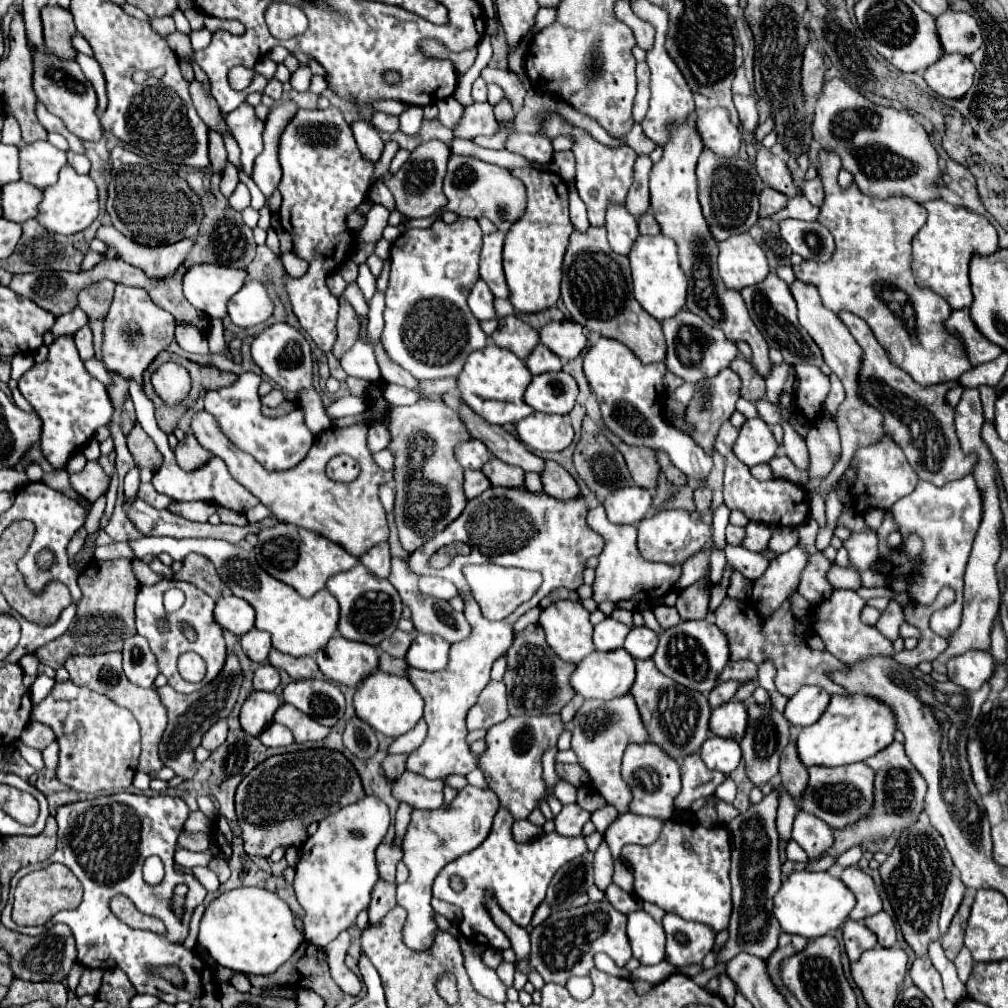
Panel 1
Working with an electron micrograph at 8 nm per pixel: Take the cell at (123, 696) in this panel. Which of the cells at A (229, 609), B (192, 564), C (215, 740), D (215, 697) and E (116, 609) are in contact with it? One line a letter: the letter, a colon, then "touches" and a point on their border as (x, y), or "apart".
A: apart
B: apart
C: apart
D: touches (165, 727)
E: touches (90, 654)

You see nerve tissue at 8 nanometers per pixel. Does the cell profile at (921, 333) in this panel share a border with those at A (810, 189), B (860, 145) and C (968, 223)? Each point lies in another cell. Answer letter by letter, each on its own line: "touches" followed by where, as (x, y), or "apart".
A: touches (823, 189)
B: touches (886, 197)
C: touches (911, 264)

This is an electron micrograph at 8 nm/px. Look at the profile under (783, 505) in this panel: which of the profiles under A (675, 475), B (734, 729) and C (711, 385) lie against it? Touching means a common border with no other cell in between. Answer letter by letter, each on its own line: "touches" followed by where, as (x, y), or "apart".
A: apart
B: apart
C: touches (716, 433)

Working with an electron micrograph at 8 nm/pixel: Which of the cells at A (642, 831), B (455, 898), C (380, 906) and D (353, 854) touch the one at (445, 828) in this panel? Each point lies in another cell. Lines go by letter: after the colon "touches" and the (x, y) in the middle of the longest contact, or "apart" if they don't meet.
A: apart
B: touches (464, 853)
C: touches (395, 894)
D: apart

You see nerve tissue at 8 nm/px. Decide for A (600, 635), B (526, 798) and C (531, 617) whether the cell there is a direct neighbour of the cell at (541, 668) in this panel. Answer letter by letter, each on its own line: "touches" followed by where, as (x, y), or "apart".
A: apart
B: touches (533, 715)
C: touches (526, 627)

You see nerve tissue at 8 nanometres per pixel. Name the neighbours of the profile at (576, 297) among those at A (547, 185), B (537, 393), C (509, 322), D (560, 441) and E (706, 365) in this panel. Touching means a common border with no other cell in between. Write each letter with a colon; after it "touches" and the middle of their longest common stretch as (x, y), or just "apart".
A: touches (562, 263)
B: apart
C: apart
D: apart
E: touches (665, 342)

